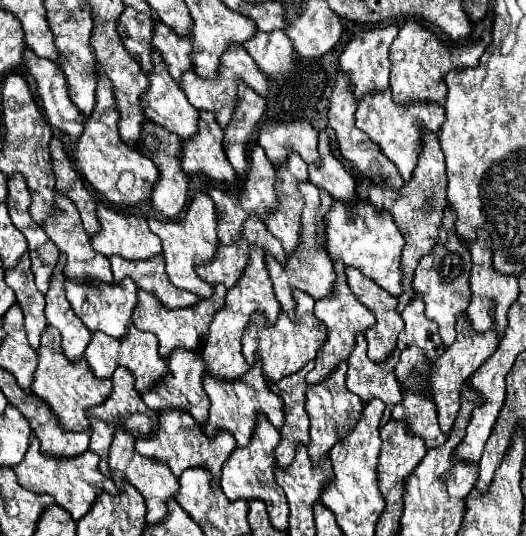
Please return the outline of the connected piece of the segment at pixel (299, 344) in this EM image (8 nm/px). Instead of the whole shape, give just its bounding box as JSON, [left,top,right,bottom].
[243,289,325,381]

